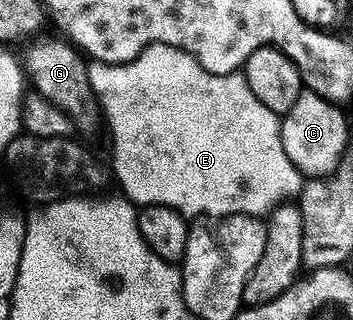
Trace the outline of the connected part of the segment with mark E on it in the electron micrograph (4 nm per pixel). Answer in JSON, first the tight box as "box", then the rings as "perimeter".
{"box":[89,45,303,219],"perimeter":[[[148,45],[138,57],[124,63],[106,63],[94,60],[89,65],[89,81],[93,84],[94,94],[103,106],[103,115],[109,119],[109,129],[113,132],[113,169],[117,172],[117,181],[121,184],[120,192],[138,206],[170,205],[184,213],[186,218],[197,219],[200,213],[214,213],[220,219],[230,213],[252,213],[265,215],[274,207],[296,198],[303,188],[302,174],[287,159],[287,151],[281,142],[281,122],[278,114],[272,113],[251,91],[240,72],[212,73],[204,69],[196,57],[184,53],[170,45]]]}

